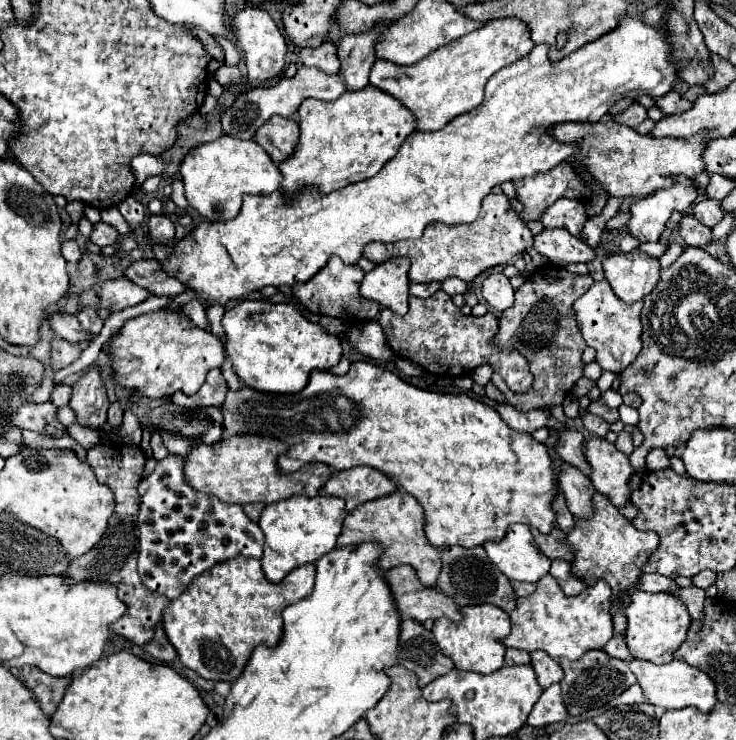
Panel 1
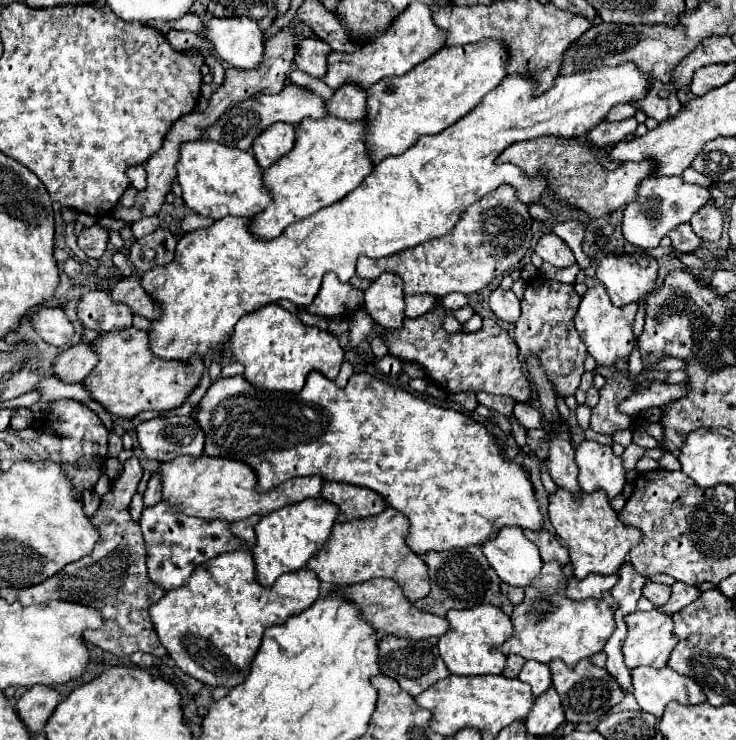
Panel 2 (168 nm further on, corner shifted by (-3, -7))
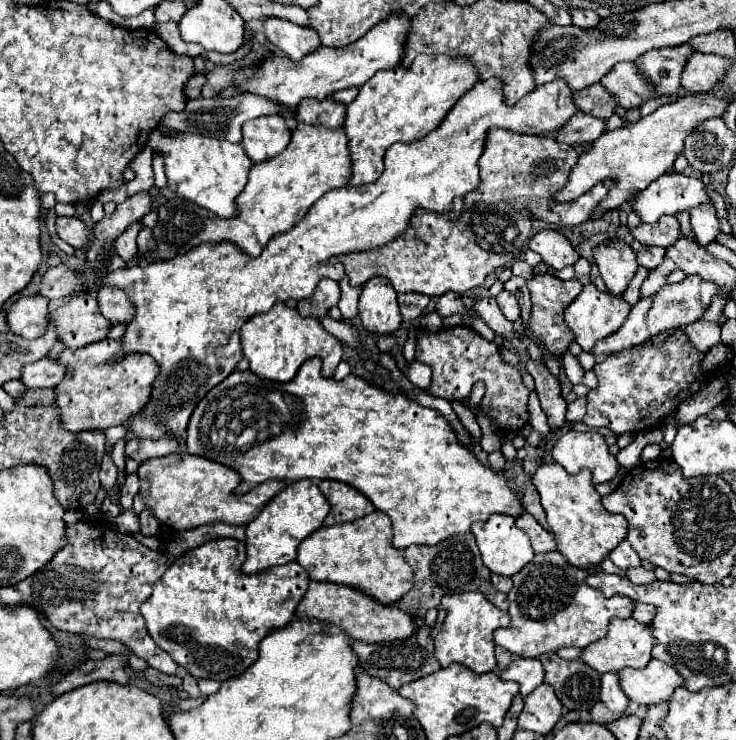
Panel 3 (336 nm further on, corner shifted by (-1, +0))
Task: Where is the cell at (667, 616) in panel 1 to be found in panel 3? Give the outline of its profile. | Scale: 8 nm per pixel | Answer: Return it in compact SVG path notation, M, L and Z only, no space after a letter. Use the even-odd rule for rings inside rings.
M614 617L610 621L608 627L608 635L602 637L600 641L596 641L594 645L588 645L582 653L582 661L588 663L590 667L594 667L598 673L606 673L606 671L620 671L624 667L636 667L642 669L650 663L652 659L652 649L656 645L656 637L652 635L652 625L644 625L640 621L636 621L634 617L628 619L620 619Z

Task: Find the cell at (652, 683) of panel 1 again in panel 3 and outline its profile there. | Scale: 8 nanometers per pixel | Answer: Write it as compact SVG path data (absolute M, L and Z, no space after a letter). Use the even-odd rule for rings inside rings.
M652 659L644 669L626 667L620 671L622 691L630 701L640 705L658 705L668 701L676 687L682 687L682 675L664 661Z

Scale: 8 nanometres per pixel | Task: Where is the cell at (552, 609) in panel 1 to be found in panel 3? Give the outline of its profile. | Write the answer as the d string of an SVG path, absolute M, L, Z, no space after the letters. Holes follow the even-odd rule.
M538 553L526 569L518 571L512 581L514 587L508 593L510 599L510 617L512 623L508 629L494 631L494 643L520 655L520 657L538 657L542 653L552 653L562 647L588 647L590 643L602 639L608 631L612 617L630 617L632 601L624 595L604 597L602 591L586 585L586 577L594 573L574 569L562 553Z

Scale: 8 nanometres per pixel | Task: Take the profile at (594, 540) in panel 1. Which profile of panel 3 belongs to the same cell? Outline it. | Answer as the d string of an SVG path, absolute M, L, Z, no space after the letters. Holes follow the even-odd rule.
M544 463L536 469L532 477L542 507L548 517L548 525L558 541L558 551L566 557L566 561L578 569L598 567L610 551L626 539L628 521L622 515L612 515L602 507L600 495L592 483L590 469L582 469L576 475L568 475L558 463Z

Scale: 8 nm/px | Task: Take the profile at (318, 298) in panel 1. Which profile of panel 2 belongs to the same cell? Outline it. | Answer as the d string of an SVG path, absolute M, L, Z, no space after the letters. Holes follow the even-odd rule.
M328 272L322 280L316 300L304 310L322 318L350 316L354 310L362 308L362 302L364 302L364 292L352 288L350 284L340 282L332 272Z

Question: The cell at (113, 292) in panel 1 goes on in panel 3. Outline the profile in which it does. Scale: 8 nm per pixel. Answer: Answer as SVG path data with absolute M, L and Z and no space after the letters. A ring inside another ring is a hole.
M92 293L70 297L50 313L50 319L54 319L58 337L70 349L102 341L112 329L112 323L100 313L98 301Z

